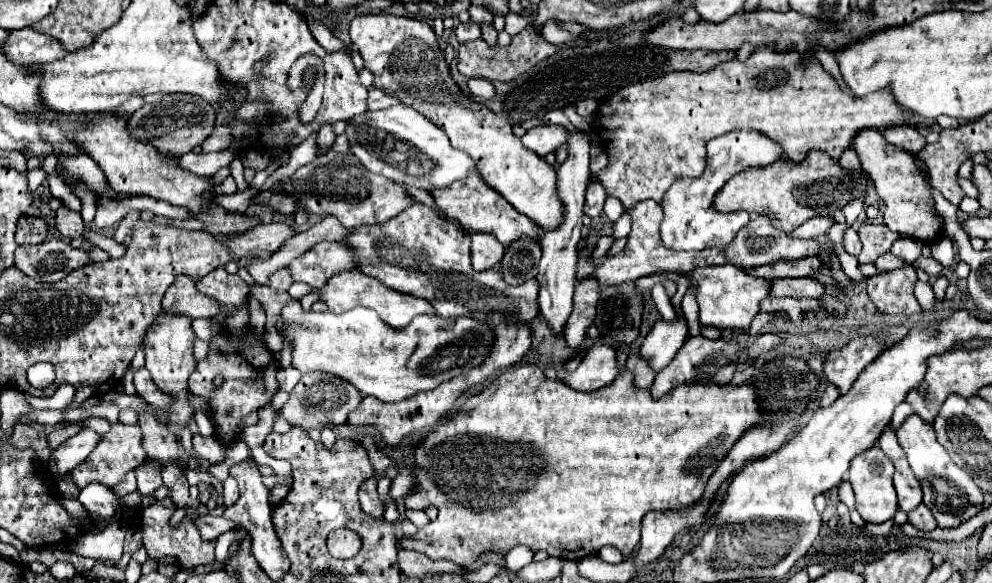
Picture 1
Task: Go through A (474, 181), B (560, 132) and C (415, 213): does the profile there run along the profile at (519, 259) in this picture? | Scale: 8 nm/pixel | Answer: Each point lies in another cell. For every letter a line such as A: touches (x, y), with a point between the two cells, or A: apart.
A: touches (522, 237)
B: apart
C: touches (508, 282)

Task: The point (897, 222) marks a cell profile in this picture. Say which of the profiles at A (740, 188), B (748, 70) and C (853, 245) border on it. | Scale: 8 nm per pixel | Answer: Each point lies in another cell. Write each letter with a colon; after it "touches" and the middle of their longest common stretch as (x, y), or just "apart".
A: touches (865, 173)
B: touches (863, 130)
C: apart

